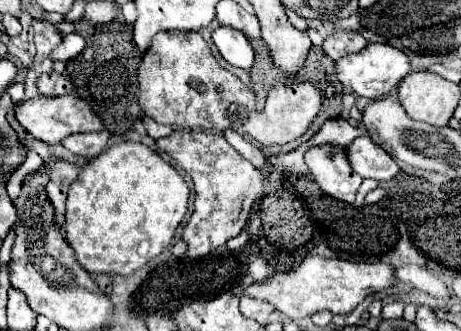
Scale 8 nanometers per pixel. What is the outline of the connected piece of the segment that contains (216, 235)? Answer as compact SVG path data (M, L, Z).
M177 132L167 138L159 138L157 146L165 154L169 154L191 179L190 184L186 180L185 182L190 194L194 190L194 210L187 224L184 223L185 216L179 222L183 230L181 240L187 242L189 258L203 258L215 248L223 246L227 240L235 238L247 224L248 218L245 218L245 215L250 213L249 204L253 204L263 192L261 172L249 160L245 160L233 146L229 146L221 134Z

